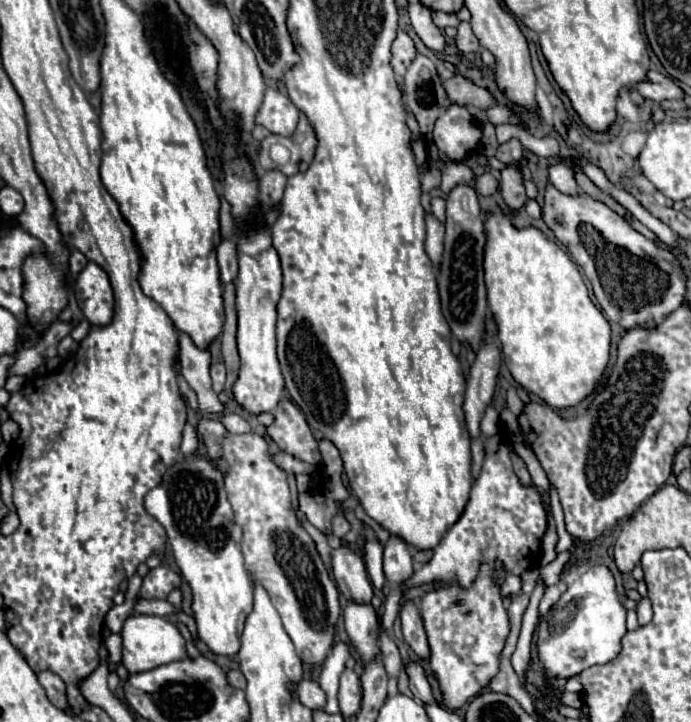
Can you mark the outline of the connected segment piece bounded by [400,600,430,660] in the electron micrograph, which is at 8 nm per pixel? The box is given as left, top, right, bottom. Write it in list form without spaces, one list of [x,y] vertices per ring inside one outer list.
[[[406,600],[402,604],[402,608],[400,608],[400,620],[402,620],[402,634],[404,634],[406,644],[422,660],[426,660],[428,654],[430,654],[430,648],[428,648],[428,640],[426,640],[426,632],[424,632],[418,608],[416,608],[416,604],[412,600]]]

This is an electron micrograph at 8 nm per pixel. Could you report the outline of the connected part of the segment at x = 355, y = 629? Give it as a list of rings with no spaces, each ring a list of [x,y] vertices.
[[[348,600],[344,608],[344,624],[350,636],[350,644],[360,652],[362,662],[378,654],[378,640],[376,640],[378,618],[370,602]]]

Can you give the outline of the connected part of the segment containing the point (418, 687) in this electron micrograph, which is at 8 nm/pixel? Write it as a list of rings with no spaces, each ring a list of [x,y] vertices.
[[[410,662],[408,668],[406,668],[406,672],[410,676],[410,688],[412,688],[416,700],[430,702],[432,700],[432,690],[430,690],[430,684],[426,680],[424,668],[420,664],[416,664],[416,662]]]

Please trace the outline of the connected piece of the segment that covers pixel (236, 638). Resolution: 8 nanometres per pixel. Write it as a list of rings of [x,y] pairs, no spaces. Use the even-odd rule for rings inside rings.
[[[196,450],[190,458],[176,460],[164,474],[158,486],[154,486],[144,500],[146,512],[158,520],[166,534],[168,542],[174,552],[174,560],[182,572],[182,578],[192,588],[192,610],[198,624],[198,636],[202,642],[208,644],[208,648],[214,654],[222,656],[234,656],[240,650],[240,636],[246,622],[246,616],[252,612],[252,596],[254,588],[250,586],[250,578],[244,570],[244,556],[242,556],[242,528],[238,528],[226,490],[224,490],[224,476],[216,462],[212,462],[208,456],[200,456]]]

